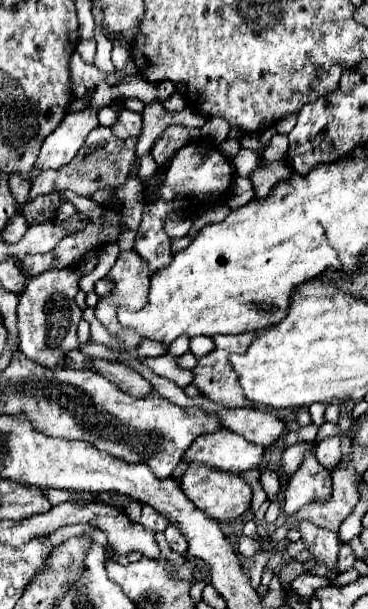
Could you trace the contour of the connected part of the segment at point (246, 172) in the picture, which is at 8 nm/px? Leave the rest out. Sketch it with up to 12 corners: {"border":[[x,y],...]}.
{"border":[[242,148],[232,168],[236,176],[250,176],[258,166],[258,154]]}

